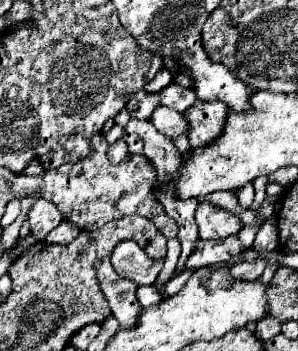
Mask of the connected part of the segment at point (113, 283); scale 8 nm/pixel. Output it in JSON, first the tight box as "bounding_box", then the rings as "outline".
{"bounding_box":[98,259,142,327],"outline":[[[104,259],[98,265],[98,279],[102,293],[110,303],[112,315],[120,321],[120,327],[134,325],[142,309],[136,297],[138,286],[132,285],[132,281],[128,281],[126,277],[116,275],[110,265],[110,259]]]}

